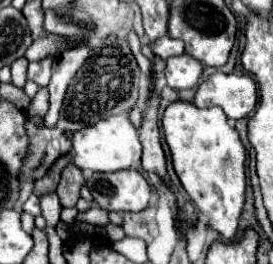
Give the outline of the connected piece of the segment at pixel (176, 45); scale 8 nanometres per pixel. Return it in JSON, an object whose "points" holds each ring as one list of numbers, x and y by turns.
{"points":[[161,37,159,41,153,43,153,53,159,55,161,59,169,59,173,55,181,55,185,51,183,41,179,39,171,39,171,37]]}

